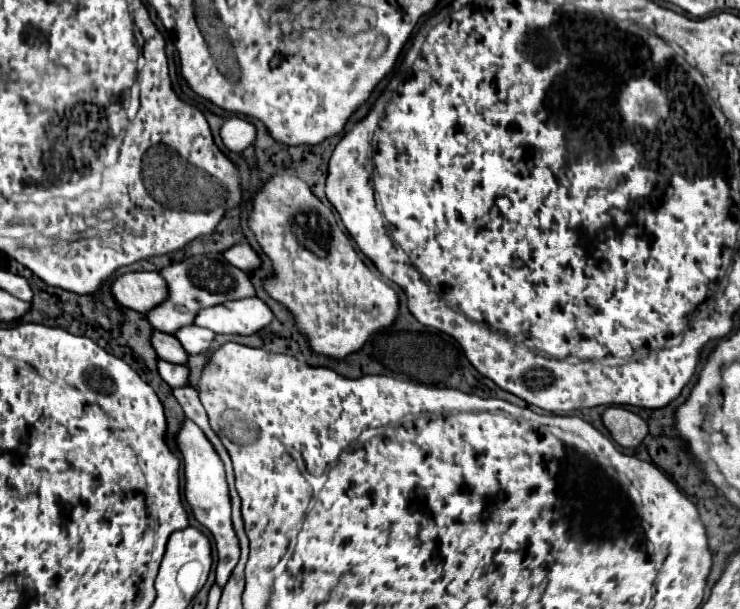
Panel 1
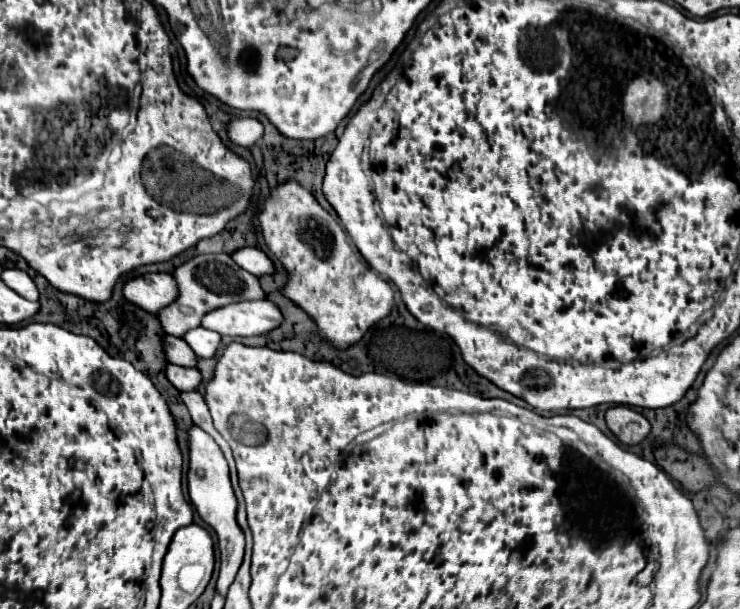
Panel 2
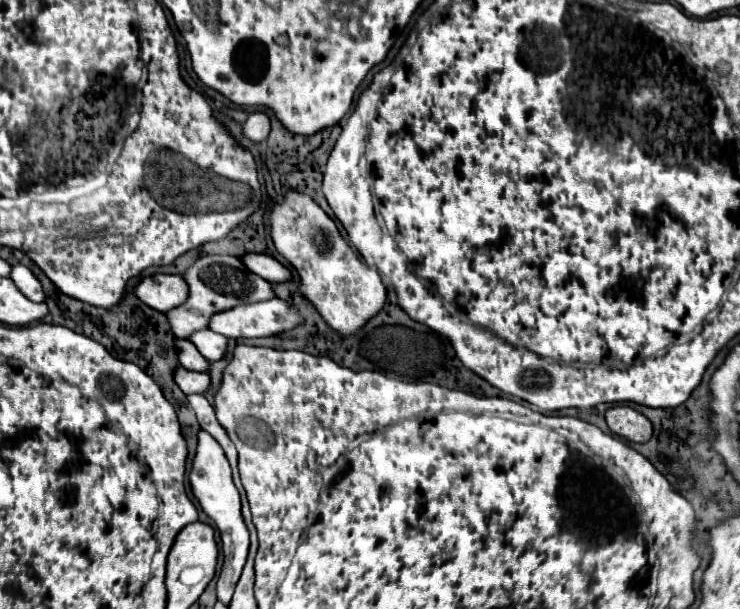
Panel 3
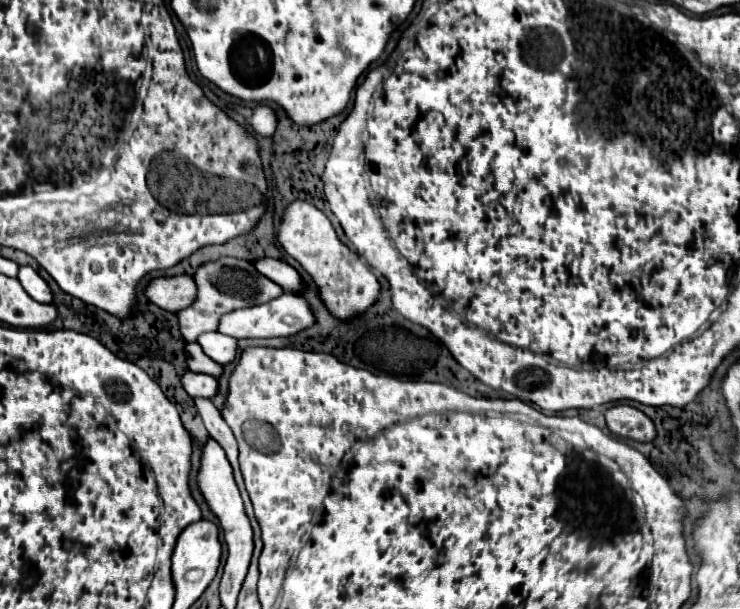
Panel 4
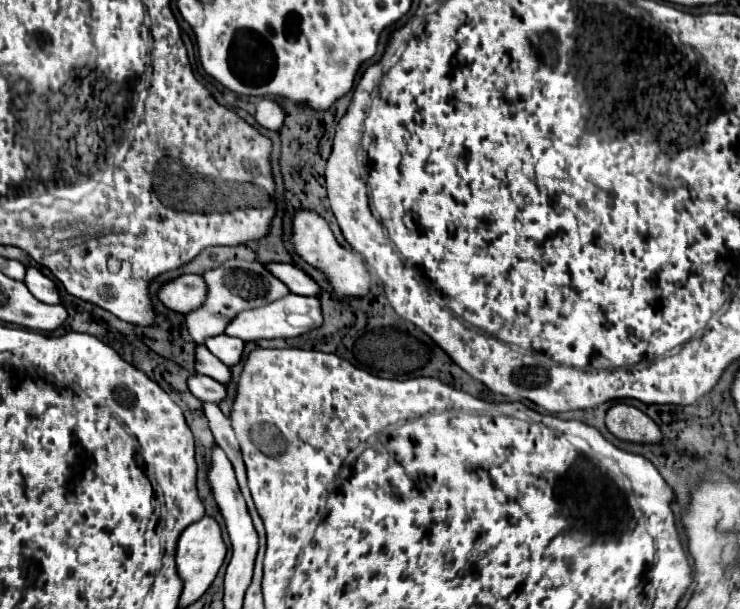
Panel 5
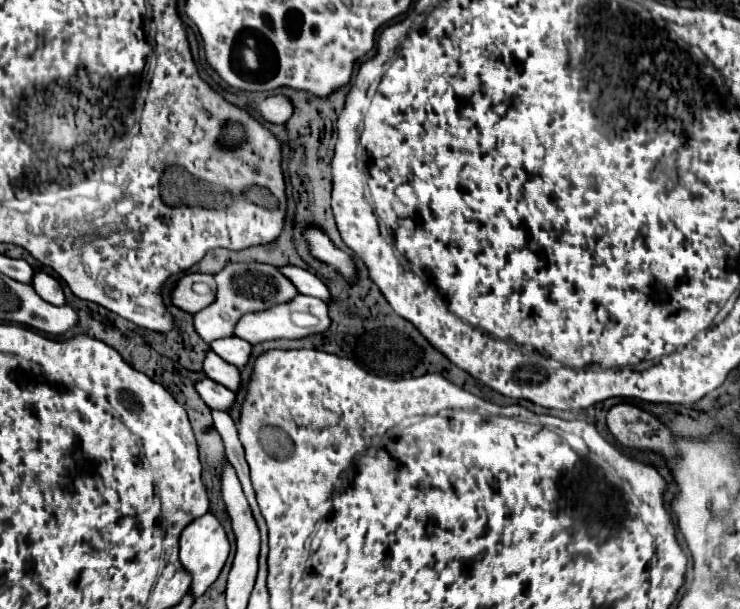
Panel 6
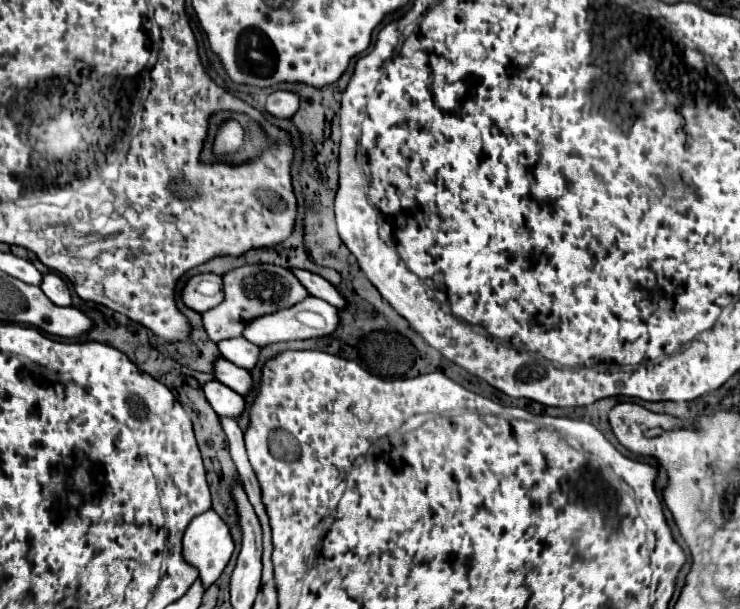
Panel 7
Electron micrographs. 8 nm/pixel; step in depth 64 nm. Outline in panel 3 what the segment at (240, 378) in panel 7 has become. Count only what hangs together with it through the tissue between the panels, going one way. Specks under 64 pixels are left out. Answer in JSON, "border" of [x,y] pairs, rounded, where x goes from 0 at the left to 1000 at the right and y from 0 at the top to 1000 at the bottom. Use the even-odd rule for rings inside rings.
{"border":[[[238,555],[235,568],[238,568],[243,601],[249,601],[251,608],[265,608],[265,611],[281,608],[281,591],[276,591],[276,585],[270,585],[270,578],[265,575],[265,568],[257,558],[241,558]]]}

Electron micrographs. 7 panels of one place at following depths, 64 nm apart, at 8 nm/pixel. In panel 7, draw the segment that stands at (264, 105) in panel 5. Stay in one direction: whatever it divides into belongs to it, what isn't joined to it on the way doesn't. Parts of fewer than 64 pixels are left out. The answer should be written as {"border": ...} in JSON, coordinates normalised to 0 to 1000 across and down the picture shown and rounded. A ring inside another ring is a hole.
{"border":[[[370,151],[359,161],[359,181],[373,194],[395,194],[403,181],[403,158],[395,151]]]}

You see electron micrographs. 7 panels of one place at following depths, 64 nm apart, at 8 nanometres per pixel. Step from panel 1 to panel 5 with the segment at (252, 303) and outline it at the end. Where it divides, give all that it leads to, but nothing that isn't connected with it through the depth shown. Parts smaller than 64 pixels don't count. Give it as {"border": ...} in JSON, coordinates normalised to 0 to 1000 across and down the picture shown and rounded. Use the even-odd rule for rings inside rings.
{"border":[[[389,483],[381,493],[373,493],[357,506],[341,506],[341,509],[330,509],[319,516],[319,522],[314,522],[305,532],[303,545],[308,552],[319,552],[335,562],[335,558],[351,558],[351,555],[400,555],[422,539],[430,539],[432,532],[435,532],[435,512],[432,512],[430,489]]]}

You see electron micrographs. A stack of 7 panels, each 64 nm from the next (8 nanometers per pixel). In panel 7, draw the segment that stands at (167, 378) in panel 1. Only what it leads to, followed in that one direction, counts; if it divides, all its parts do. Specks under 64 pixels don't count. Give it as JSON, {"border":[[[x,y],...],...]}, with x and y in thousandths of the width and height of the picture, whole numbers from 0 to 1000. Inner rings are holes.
{"border":[[[284,624],[273,634],[273,640],[276,640],[276,650],[284,660],[284,667],[292,673],[292,680],[311,683],[311,686],[319,686],[322,680],[327,680],[330,654],[324,647],[319,647],[316,640],[311,640],[308,634],[297,631],[295,624]]]}

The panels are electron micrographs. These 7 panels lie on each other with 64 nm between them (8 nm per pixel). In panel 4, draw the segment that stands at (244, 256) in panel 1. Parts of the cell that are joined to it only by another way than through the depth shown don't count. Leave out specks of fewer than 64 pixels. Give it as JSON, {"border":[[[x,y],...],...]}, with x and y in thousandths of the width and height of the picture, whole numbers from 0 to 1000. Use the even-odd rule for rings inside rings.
{"border":[[[349,424],[341,433],[346,443],[351,443],[351,450],[362,453],[368,463],[378,466],[384,476],[389,476],[389,479],[408,476],[405,450],[395,437],[389,437],[386,430],[373,427],[373,424]]]}

